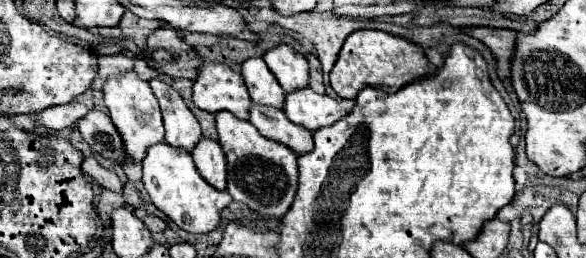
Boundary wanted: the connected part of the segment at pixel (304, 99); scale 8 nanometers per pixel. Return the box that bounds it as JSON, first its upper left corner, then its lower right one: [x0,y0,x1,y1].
[285,87,347,131]

